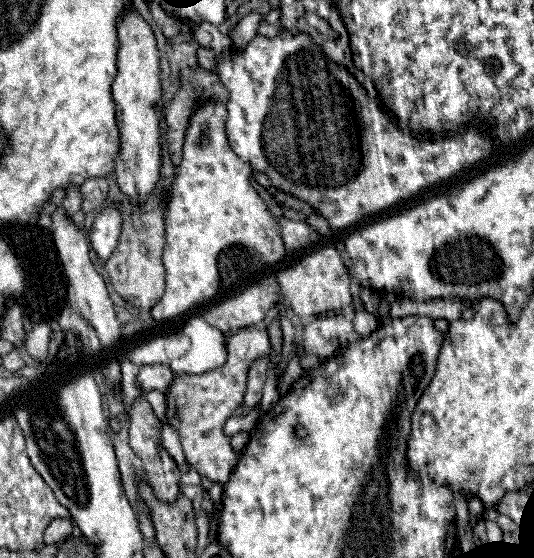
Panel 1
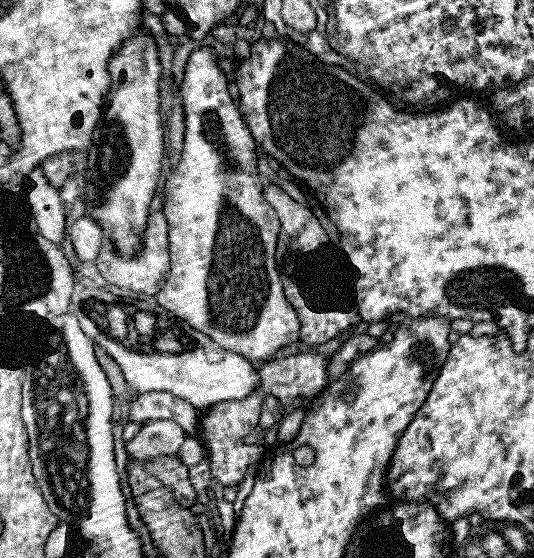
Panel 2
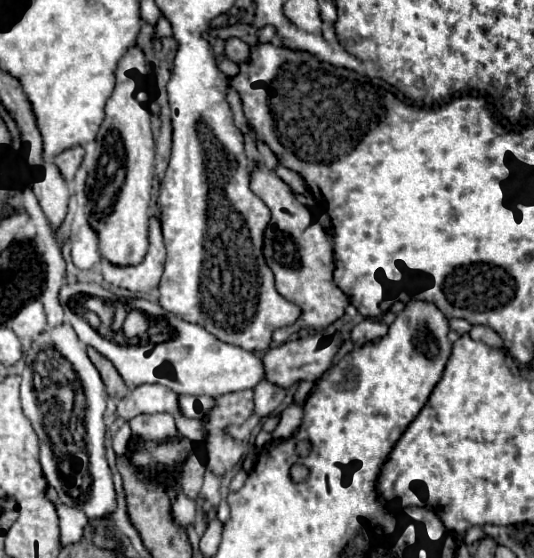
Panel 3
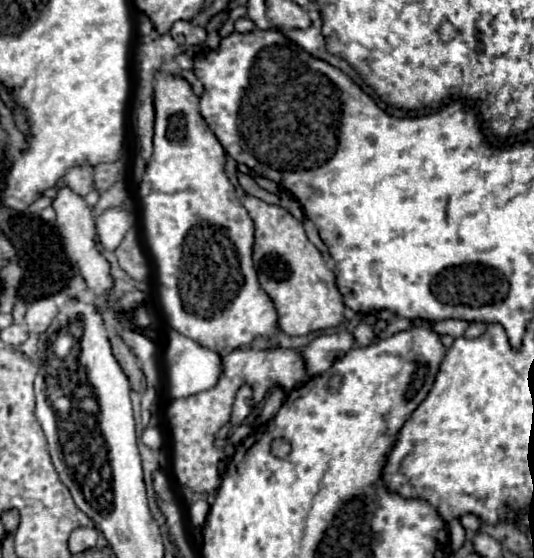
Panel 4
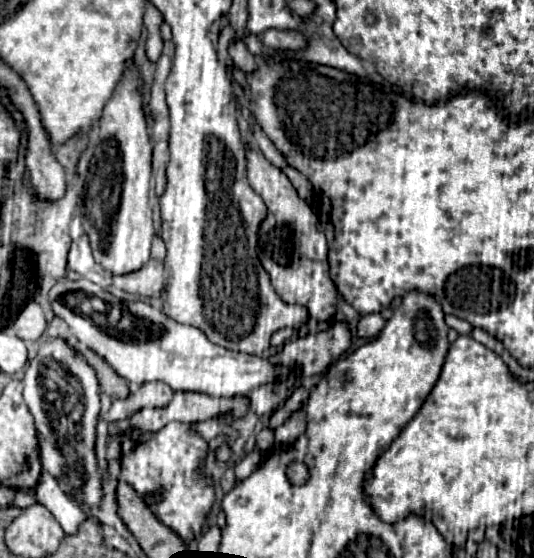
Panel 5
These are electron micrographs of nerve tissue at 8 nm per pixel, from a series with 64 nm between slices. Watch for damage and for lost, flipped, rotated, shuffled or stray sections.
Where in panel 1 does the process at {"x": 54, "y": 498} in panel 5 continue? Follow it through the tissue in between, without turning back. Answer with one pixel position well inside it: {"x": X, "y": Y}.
{"x": 54, "y": 534}

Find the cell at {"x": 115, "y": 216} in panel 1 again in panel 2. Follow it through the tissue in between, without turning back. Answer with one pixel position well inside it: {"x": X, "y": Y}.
{"x": 86, "y": 236}

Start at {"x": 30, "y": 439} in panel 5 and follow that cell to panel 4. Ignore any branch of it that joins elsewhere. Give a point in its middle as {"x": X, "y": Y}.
{"x": 22, "y": 480}

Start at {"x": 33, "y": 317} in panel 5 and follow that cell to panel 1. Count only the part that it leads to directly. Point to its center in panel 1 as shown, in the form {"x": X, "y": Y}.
{"x": 38, "y": 343}

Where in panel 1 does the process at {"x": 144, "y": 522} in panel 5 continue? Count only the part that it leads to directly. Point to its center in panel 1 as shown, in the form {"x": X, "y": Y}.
{"x": 176, "y": 525}

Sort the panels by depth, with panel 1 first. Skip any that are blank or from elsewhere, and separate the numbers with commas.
1, 4, 2, 3, 5

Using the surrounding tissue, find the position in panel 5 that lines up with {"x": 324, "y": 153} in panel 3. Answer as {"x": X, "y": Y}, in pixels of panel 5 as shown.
{"x": 324, "y": 153}

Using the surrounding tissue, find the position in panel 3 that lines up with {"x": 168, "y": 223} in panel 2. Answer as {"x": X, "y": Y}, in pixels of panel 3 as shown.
{"x": 161, "y": 223}

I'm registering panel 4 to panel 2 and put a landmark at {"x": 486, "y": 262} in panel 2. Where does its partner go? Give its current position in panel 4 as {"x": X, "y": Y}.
{"x": 467, "y": 258}

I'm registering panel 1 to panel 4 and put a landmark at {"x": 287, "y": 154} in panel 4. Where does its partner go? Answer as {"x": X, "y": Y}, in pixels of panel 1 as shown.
{"x": 314, "y": 168}

